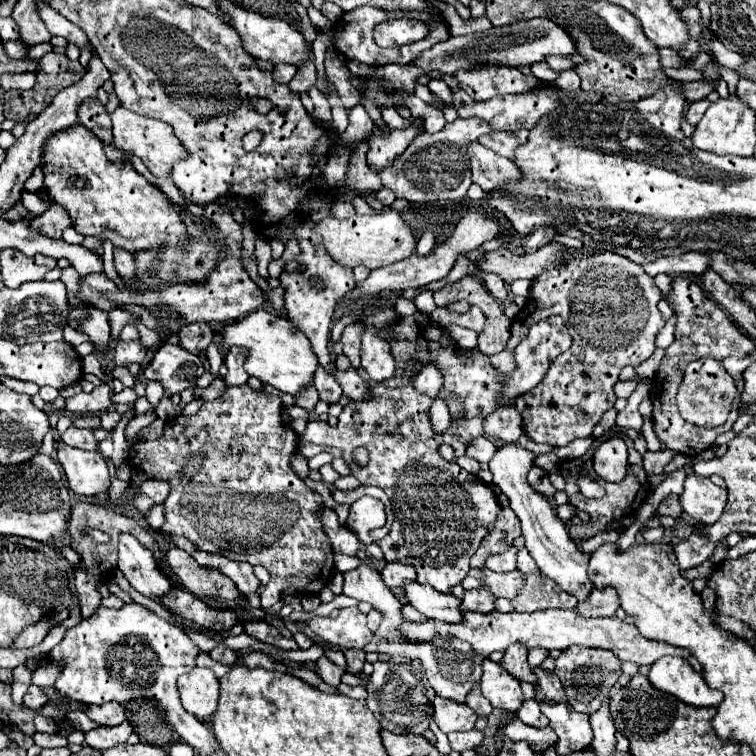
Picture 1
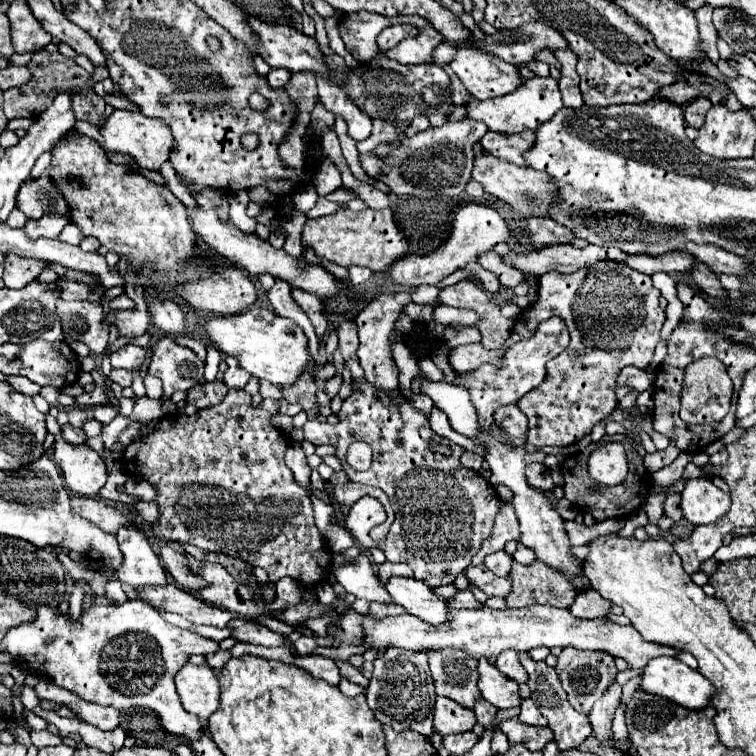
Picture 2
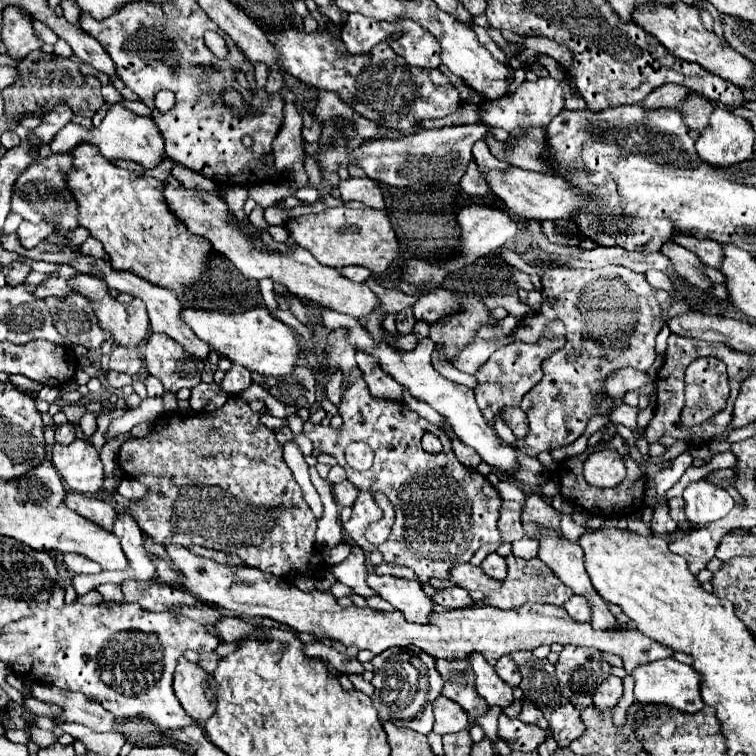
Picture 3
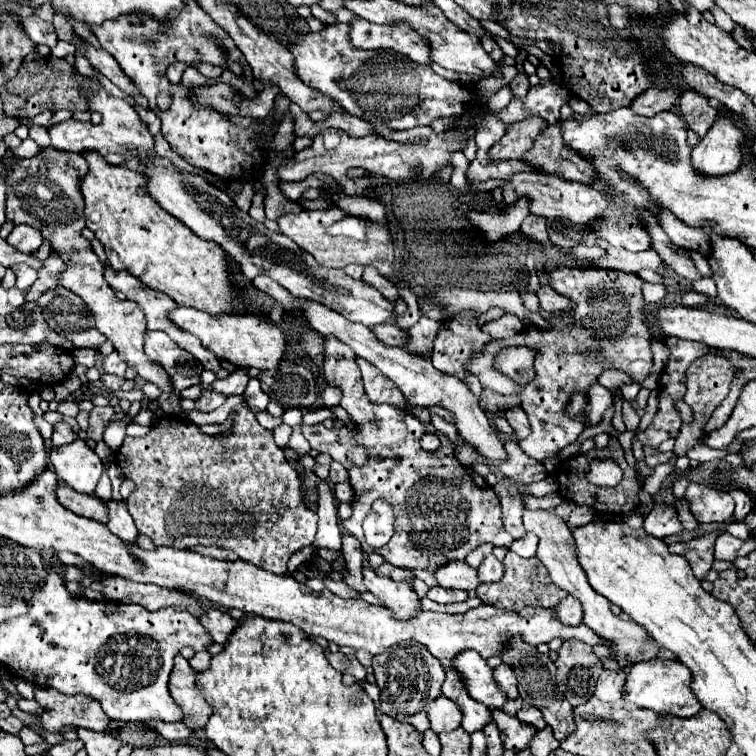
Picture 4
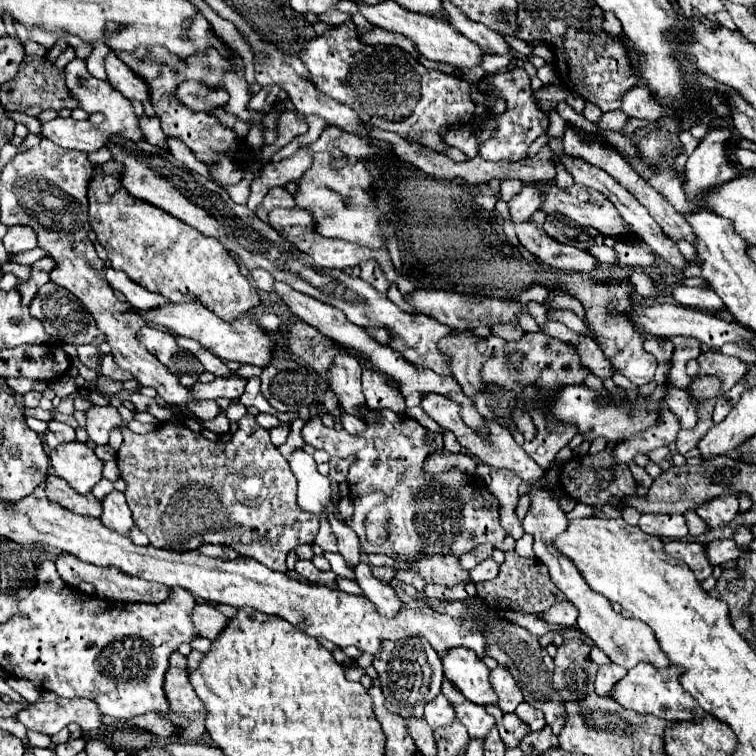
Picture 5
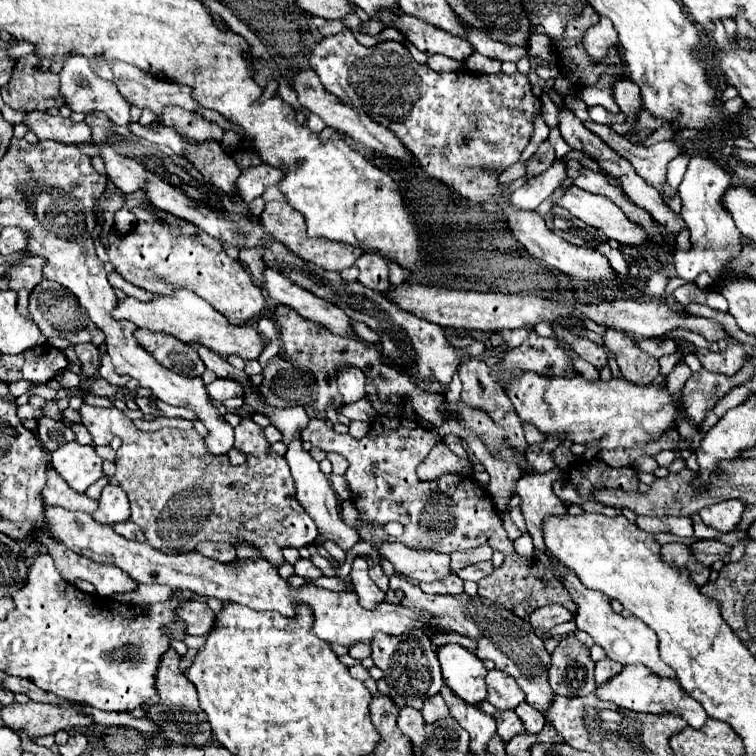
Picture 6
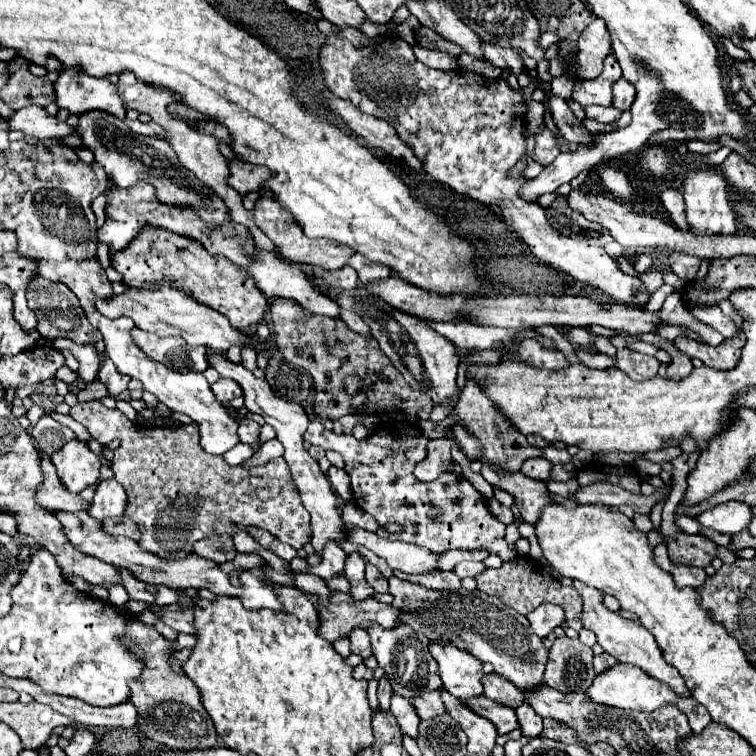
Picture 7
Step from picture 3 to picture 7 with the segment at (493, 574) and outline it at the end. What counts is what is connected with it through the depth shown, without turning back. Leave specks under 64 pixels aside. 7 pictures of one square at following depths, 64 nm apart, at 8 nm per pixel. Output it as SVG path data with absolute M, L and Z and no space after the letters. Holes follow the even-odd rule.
M460 562L460 564L456 564L454 566L454 572L460 576L460 578L466 578L466 576L476 576L476 574L480 574L482 570L484 570L486 566L482 564L482 562Z

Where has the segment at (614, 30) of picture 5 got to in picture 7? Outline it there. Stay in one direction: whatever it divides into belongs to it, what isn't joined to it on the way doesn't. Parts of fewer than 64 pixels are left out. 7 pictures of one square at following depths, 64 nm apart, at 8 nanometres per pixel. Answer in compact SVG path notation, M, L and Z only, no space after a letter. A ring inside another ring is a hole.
M596 18L578 38L578 52L568 66L572 80L592 80L602 74L602 62L610 52L608 28L604 20Z

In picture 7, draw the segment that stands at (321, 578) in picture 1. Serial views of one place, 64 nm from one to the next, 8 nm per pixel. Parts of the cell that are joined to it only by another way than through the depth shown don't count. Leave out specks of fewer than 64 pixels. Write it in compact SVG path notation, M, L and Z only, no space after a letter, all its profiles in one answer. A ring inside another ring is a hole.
M100 400L78 402L70 408L70 416L78 420L100 444L108 446L112 440L120 440L120 446L114 448L114 458L110 468L114 470L116 480L124 486L128 494L128 504L124 516L134 520L140 528L138 546L154 556L164 560L184 560L192 554L192 546L196 540L202 540L212 534L228 532L230 536L236 530L246 530L248 526L258 526L268 530L272 536L290 544L292 548L302 548L312 538L310 516L308 510L300 502L300 494L296 492L296 484L292 484L292 476L288 476L288 464L284 458L270 460L268 464L252 470L244 470L240 466L230 466L222 456L208 454L200 448L198 428L196 424L182 426L138 426L130 422L118 408L110 410ZM242 418L240 426L238 426L238 436L242 442L254 446L254 450L260 446L258 444L258 434L260 434L260 424L250 420L250 418Z

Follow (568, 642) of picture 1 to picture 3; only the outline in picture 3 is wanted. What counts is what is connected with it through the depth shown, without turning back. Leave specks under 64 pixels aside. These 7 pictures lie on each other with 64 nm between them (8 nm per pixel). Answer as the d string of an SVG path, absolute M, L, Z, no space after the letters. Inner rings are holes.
M166 546L168 560L160 556L152 556L152 564L156 566L156 584L176 584L188 590L202 602L216 604L232 614L244 616L264 616L272 618L280 624L294 628L296 632L306 632L312 636L324 636L328 640L336 640L344 646L356 646L360 650L370 650L372 654L380 654L392 646L418 646L428 652L436 660L464 660L470 652L482 654L486 660L498 660L514 650L534 650L542 644L576 644L590 646L604 652L618 654L624 660L624 668L629 675L638 664L668 658L674 650L656 644L642 632L634 628L624 628L624 632L596 632L588 622L580 624L566 616L564 608L550 604L524 604L512 610L500 610L494 606L478 606L478 608L462 608L448 610L442 614L430 614L426 624L406 622L400 612L380 612L368 606L348 606L342 608L332 592L302 592L290 580L272 576L268 572L260 572L252 566L228 566L218 564L210 558L196 556L188 548L182 546ZM176 566L180 574L172 570Z

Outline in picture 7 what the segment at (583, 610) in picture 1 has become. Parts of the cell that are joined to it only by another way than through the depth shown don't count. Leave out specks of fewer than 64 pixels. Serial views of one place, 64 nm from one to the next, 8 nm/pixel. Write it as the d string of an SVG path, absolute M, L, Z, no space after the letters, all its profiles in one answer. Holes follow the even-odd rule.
M544 602L538 608L534 608L526 618L530 620L530 626L532 626L534 634L540 636L540 638L544 638L556 626L560 626L564 622L564 610L560 606L556 606L556 604Z

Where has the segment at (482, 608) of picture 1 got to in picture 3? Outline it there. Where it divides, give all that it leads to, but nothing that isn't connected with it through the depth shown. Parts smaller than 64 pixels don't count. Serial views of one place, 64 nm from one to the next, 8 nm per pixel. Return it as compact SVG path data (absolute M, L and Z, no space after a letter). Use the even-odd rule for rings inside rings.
M456 586L436 590L432 594L432 600L436 600L442 606L448 606L448 608L466 608L472 604L472 598L468 596L468 592L464 592L464 588L456 588Z

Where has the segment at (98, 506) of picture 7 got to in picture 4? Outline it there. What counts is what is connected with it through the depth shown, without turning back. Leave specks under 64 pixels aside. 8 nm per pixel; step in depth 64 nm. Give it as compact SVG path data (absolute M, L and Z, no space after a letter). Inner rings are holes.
M108 500L106 502L108 506L108 522L106 526L116 534L120 536L124 542L134 542L136 536L138 536L138 530L134 526L134 520L126 508L126 502L124 500Z

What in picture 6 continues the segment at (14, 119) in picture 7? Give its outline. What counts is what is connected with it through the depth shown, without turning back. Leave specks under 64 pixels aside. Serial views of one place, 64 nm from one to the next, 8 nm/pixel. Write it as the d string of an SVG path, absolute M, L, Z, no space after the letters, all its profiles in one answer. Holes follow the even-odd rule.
M30 110L24 112L22 124L32 130L38 140L58 140L66 144L76 144L76 142L88 142L90 140L90 128L80 122L74 124L70 118L60 118L60 116L50 116L48 112L40 110Z

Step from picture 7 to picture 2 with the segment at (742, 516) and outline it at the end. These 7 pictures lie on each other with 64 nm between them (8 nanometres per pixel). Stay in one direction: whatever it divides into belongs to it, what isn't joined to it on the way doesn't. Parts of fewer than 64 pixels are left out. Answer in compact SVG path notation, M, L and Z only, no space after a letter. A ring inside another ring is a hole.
M710 478L688 480L682 490L682 512L692 524L712 524L730 510L732 498L710 482Z

